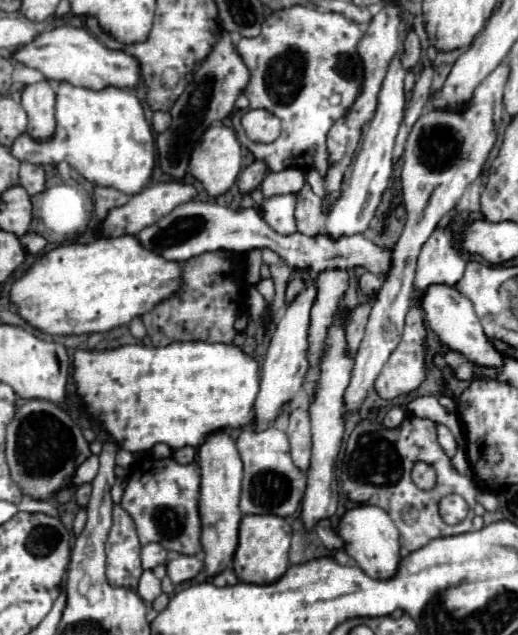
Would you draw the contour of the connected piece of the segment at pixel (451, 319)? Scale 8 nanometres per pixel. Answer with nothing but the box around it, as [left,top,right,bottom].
[419,285,501,365]

